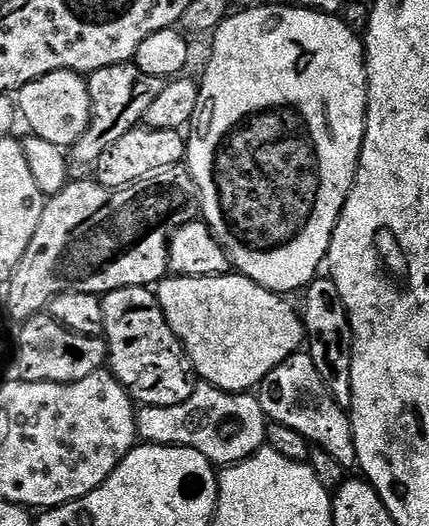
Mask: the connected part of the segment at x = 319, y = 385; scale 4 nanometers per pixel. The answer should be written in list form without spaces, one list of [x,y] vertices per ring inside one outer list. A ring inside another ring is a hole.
[[[298,351],[283,359],[279,367],[275,367],[261,380],[255,396],[270,422],[283,423],[283,427],[299,431],[299,435],[309,440],[310,446],[322,449],[327,455],[339,459],[339,463],[343,463],[347,471],[357,465],[353,418],[347,412],[346,406],[335,403],[308,351]]]

